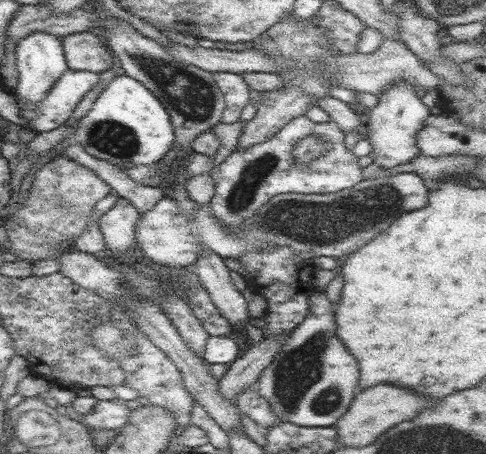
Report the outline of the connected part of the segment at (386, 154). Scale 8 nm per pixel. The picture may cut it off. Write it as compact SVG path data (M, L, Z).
M400 79L390 89L382 92L378 103L370 111L370 120L365 128L365 138L372 144L371 156L382 169L392 168L398 164L408 163L420 154L416 147L416 132L420 132L432 111L428 110L421 101L421 95L408 81Z

